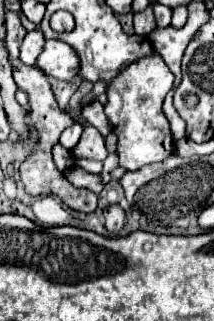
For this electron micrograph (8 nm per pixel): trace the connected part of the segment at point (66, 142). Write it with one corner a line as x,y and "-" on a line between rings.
74,122
70,128
66,128
66,130
62,132
62,136
60,136
60,144
70,152
70,150
74,150
74,146
78,144
80,134
82,134
82,126
80,126
78,122

